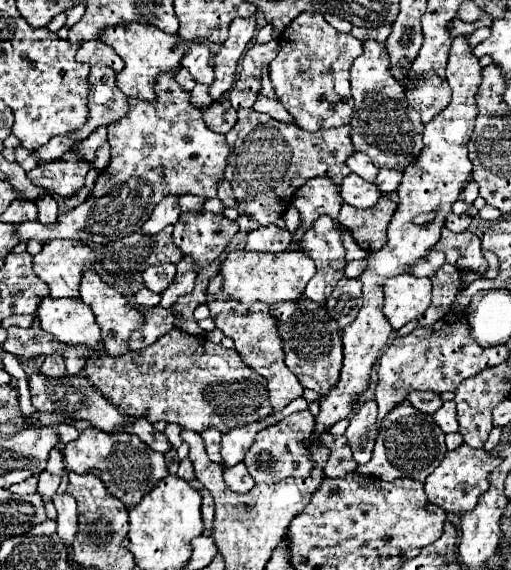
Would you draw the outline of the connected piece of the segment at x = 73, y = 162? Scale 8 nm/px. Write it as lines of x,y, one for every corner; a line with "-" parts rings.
69,149
57,161
39,163
39,167
27,177
33,181
33,185
43,187
53,195
69,197
77,189
81,189
89,169
91,169
91,163
79,157
73,149

